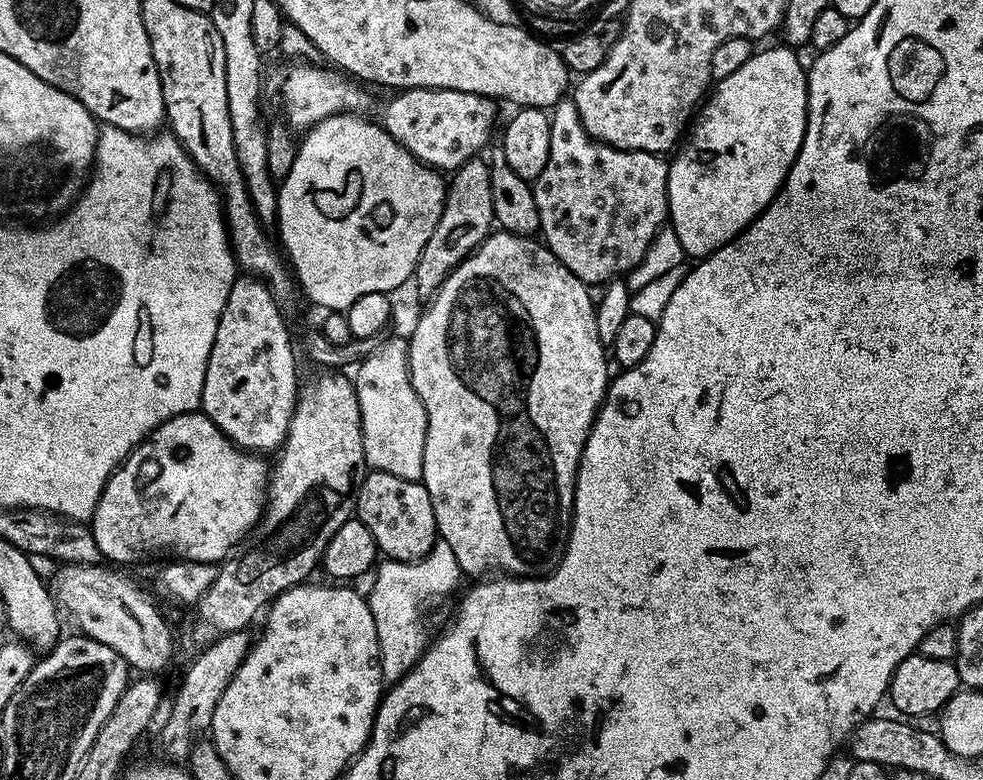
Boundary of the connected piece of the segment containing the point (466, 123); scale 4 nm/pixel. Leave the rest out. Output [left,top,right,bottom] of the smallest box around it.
[382,88,497,170]

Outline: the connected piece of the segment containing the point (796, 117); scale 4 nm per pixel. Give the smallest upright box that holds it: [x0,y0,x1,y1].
[667,46,808,257]

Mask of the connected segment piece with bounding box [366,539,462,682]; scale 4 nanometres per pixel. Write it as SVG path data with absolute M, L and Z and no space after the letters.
M437 539L436 545L420 560L385 559L383 563L375 569L376 577L366 599L378 634L382 674L385 681L395 682L419 662L430 643L430 635L424 629L428 607L442 596L450 595L462 581L462 573L450 542L442 539Z

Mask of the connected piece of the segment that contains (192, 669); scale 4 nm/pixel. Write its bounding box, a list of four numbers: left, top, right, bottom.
[160,631,254,762]

